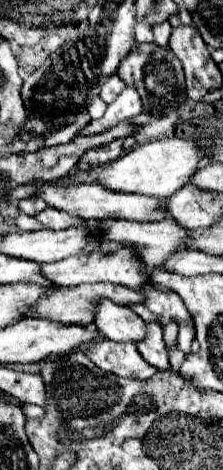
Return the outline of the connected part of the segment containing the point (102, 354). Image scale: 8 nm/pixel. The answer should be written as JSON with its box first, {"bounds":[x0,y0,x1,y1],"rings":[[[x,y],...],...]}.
{"bounds":[87,336,157,380],"rings":[[[99,336],[97,340],[93,340],[89,344],[87,356],[101,370],[111,372],[115,376],[123,376],[123,378],[147,380],[157,372],[157,368],[153,368],[151,364],[147,364],[141,358],[139,350],[135,350],[135,344],[131,344],[131,342],[119,344],[119,342],[111,342],[111,340]]]}

